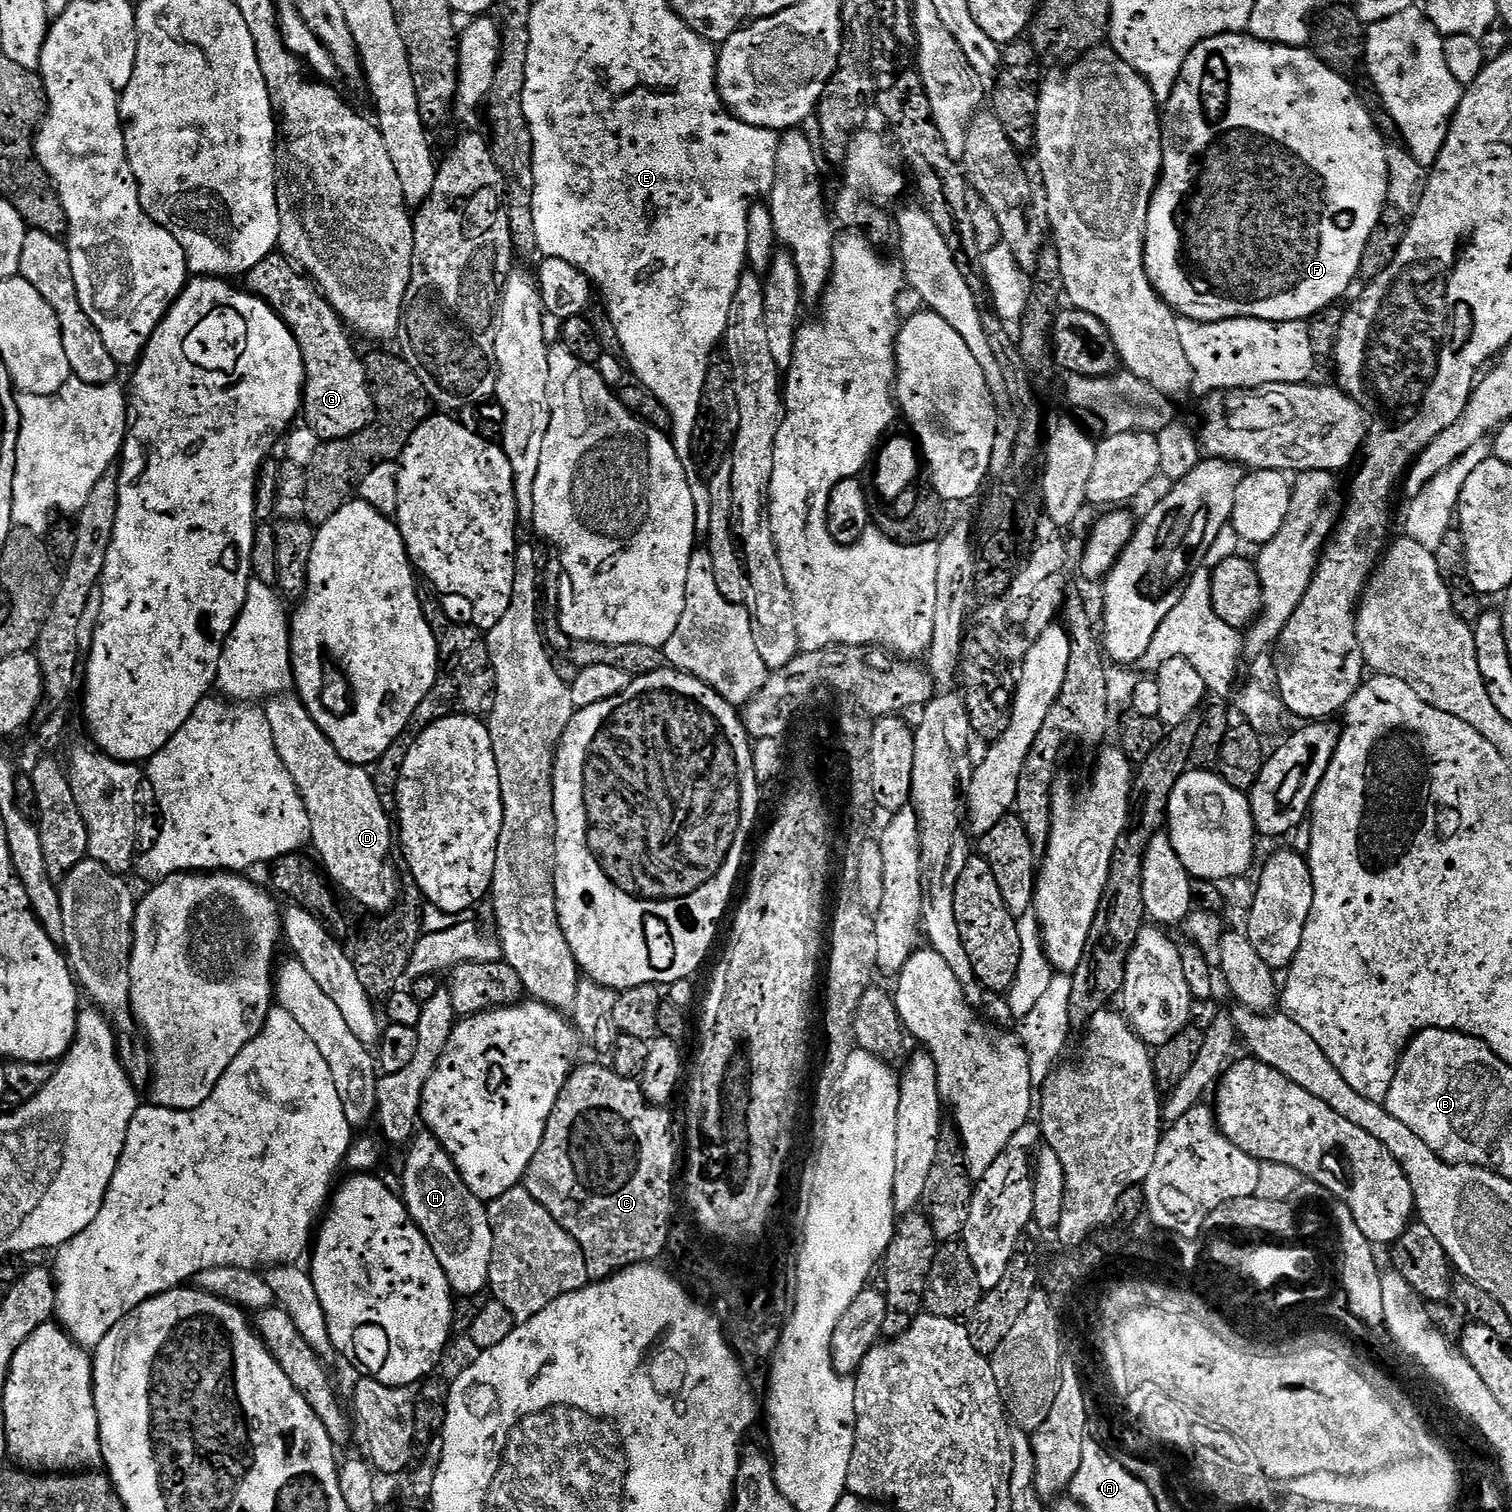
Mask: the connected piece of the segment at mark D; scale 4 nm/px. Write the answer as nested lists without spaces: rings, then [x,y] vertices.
[[[299,695],[269,697],[268,721],[276,749],[290,770],[296,788],[312,817],[314,840],[324,847],[328,864],[344,879],[344,888],[364,908],[375,914],[387,914],[397,907],[400,880],[396,877],[396,860],[392,857],[394,820],[384,809],[384,800],[372,781],[367,767],[351,764],[339,753],[330,738],[314,722]]]

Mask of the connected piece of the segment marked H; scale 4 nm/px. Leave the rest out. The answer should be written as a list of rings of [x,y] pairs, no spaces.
[[[431,1138],[421,1144],[411,1145],[412,1153],[408,1156],[408,1166],[404,1172],[410,1179],[404,1184],[402,1199],[408,1205],[408,1213],[413,1222],[422,1230],[424,1237],[430,1242],[432,1252],[438,1258],[442,1270],[448,1279],[453,1293],[460,1296],[476,1296],[489,1287],[488,1275],[496,1254],[496,1235],[492,1232],[492,1219],[488,1216],[488,1204],[474,1195],[463,1174],[456,1168],[456,1161],[448,1155],[448,1151],[440,1140]]]

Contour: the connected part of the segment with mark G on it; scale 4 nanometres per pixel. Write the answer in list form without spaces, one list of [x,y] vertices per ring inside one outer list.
[[[273,254],[258,262],[258,266],[247,273],[247,280],[247,287],[255,295],[279,310],[304,352],[306,379],[302,416],[308,419],[312,427],[309,429],[329,441],[353,436],[375,424],[378,419],[376,397],[368,379],[365,357],[356,353],[345,321],[317,291],[316,281],[283,254]]]

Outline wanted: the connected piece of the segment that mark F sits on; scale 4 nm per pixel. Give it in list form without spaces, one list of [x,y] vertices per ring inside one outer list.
[[[1227,32],[1221,36],[1212,36],[1209,40],[1203,40],[1193,48],[1184,64],[1183,71],[1180,72],[1180,81],[1176,84],[1172,95],[1167,99],[1168,112],[1166,108],[1166,159],[1164,170],[1160,178],[1160,185],[1156,188],[1153,205],[1150,208],[1150,218],[1148,219],[1148,241],[1144,244],[1144,264],[1148,268],[1148,276],[1151,277],[1157,291],[1167,304],[1171,305],[1173,312],[1181,317],[1189,316],[1192,322],[1202,324],[1213,324],[1219,320],[1233,320],[1239,316],[1249,316],[1259,320],[1269,320],[1270,322],[1286,322],[1287,320],[1307,321],[1308,316],[1323,310],[1327,304],[1332,304],[1355,280],[1360,276],[1360,265],[1364,262],[1364,256],[1368,253],[1368,245],[1372,242],[1372,235],[1382,223],[1382,217],[1386,212],[1386,205],[1389,203],[1388,196],[1388,152],[1389,145],[1384,145],[1384,136],[1376,129],[1376,124],[1372,121],[1372,116],[1368,113],[1366,105],[1360,101],[1358,93],[1352,89],[1353,81],[1347,76],[1335,72],[1325,60],[1321,60],[1315,51],[1307,47],[1291,48],[1285,44],[1271,44],[1265,40],[1255,40],[1252,36],[1244,32]]]

